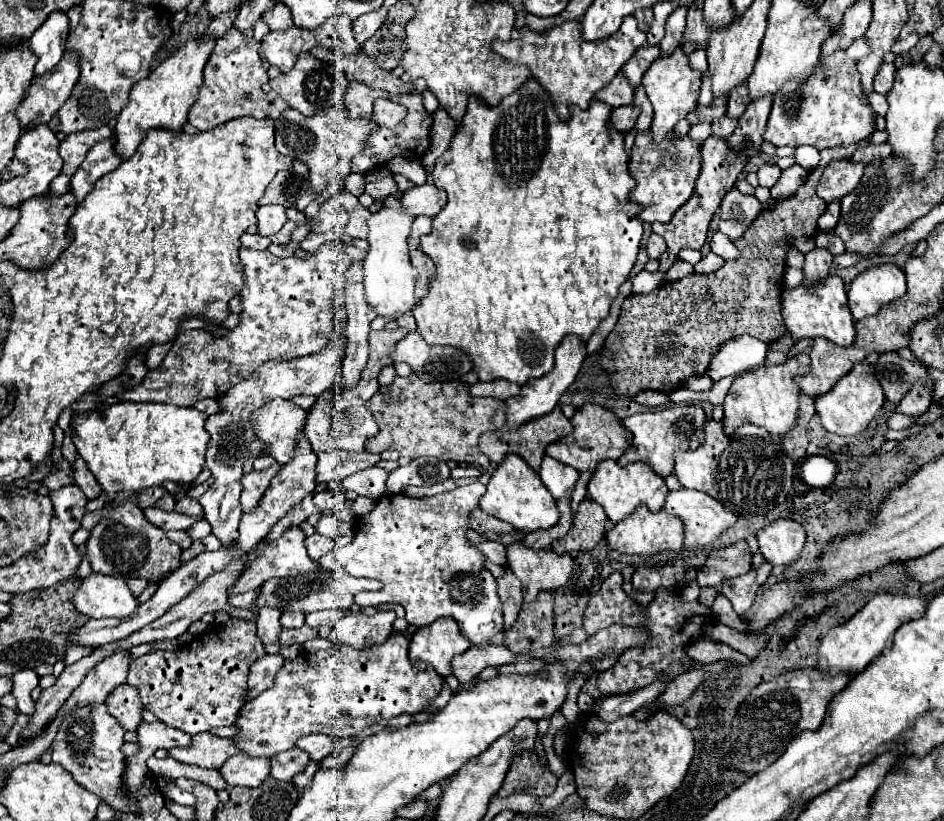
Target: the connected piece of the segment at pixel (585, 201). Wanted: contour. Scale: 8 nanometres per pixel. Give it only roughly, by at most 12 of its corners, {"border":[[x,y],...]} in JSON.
{"border":[[468,100],[426,344],[554,368],[642,240],[612,108]]}

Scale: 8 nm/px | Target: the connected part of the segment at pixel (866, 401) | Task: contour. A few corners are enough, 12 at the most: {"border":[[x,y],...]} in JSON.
{"border":[[856,364],[816,398],[822,426],[864,432],[884,404],[868,364]]}

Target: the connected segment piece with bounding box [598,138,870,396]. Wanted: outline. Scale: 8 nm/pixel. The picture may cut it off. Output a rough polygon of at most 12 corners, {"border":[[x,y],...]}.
{"border":[[832,160],[736,240],[718,272],[630,294],[600,350],[616,394],[674,392],[738,336],[784,334],[794,238]]}

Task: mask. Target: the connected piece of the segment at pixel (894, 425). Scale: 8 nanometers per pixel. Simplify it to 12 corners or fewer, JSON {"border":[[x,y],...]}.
{"border":[[892,414],[888,428],[904,430],[914,424],[920,416]]}

